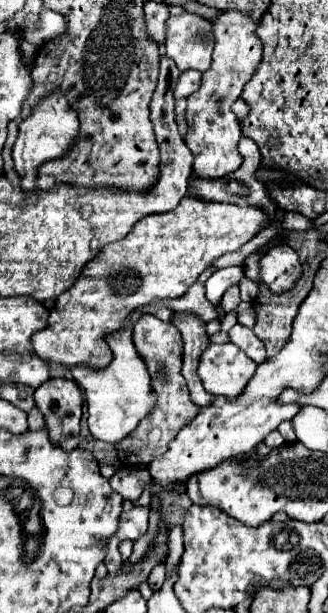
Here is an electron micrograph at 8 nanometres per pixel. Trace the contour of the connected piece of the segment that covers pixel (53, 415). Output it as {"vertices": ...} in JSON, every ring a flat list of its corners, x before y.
{"vertices":[[51,379,35,391,37,409,45,417,51,443,63,451,79,445,79,421,83,413,83,391,71,379]]}

